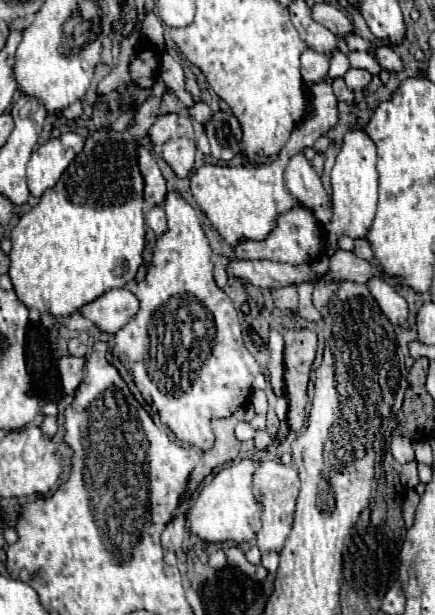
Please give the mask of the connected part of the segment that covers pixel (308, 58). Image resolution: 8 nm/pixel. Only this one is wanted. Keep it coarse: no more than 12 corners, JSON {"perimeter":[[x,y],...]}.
{"perimeter":[[306,49],[300,57],[308,85],[325,81],[330,53]]}

